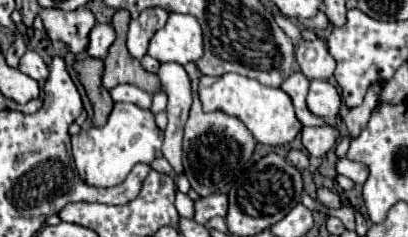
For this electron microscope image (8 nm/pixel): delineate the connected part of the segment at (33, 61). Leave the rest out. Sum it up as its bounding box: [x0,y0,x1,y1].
[19,50,49,80]

